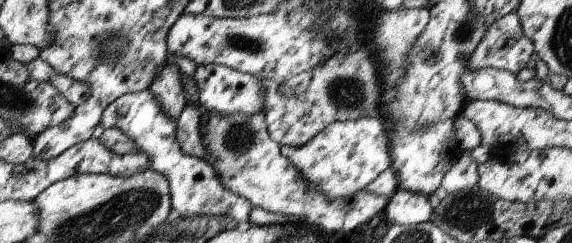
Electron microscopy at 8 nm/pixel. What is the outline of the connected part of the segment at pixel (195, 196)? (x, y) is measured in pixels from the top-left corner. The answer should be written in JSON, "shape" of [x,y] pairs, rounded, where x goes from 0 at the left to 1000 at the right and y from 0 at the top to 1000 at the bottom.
{"shape":[[[255,366],[217,383],[180,444],[173,506],[178,527],[212,535],[260,650],[260,691],[287,720],[294,745],[299,856],[323,893],[346,885],[402,889],[418,930],[430,930],[442,848],[430,815],[395,782],[379,741],[372,691],[350,642],[323,638],[306,572],[308,498],[287,477],[278,420]]]}

